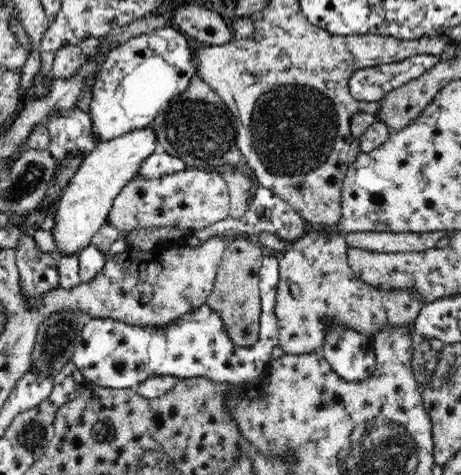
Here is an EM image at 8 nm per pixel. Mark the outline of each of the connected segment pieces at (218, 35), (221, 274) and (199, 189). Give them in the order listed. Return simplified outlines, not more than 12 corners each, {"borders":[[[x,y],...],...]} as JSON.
{"borders":[[[173,7],[173,26],[197,45],[231,44],[237,35],[218,12]],[[236,235],[205,303],[232,344],[257,347],[264,248]],[[186,168],[131,179],[108,221],[120,232],[228,218],[221,174]]]}

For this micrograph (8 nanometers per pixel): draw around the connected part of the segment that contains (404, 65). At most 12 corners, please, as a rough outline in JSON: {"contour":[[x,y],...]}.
{"contour":[[414,55],[354,70],[349,93],[379,102],[428,72],[438,55]]}

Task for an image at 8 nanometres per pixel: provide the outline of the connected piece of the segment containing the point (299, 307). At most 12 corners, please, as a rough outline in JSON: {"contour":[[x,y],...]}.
{"contour":[[343,234],[280,252],[275,315],[288,354],[330,323],[412,325],[424,297],[359,280]]}

